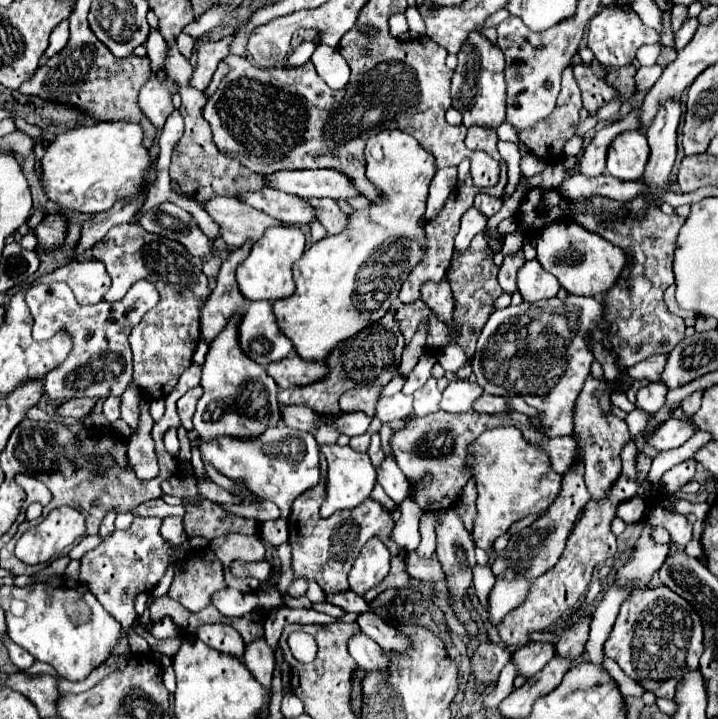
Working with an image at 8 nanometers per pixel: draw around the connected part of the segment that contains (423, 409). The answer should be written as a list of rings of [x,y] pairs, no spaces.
[[[430,377],[424,387],[420,387],[414,393],[414,415],[430,415],[434,411],[440,411],[440,391],[436,389],[436,379]]]

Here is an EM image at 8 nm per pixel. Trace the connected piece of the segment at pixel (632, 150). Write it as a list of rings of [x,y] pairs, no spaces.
[[[624,131],[614,139],[608,151],[608,173],[624,181],[640,181],[644,165],[648,161],[646,135],[640,131]]]

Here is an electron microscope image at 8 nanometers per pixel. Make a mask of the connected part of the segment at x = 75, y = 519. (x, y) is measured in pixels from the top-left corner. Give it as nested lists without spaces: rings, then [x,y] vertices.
[[[72,507],[52,509],[16,543],[16,557],[28,565],[46,563],[86,531],[84,515]]]

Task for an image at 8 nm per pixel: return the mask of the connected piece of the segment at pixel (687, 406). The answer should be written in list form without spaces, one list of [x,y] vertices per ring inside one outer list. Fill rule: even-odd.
[[[694,391],[694,395],[688,395],[684,401],[682,401],[682,409],[688,417],[692,417],[698,407],[700,407],[700,401],[702,401],[702,391]]]

